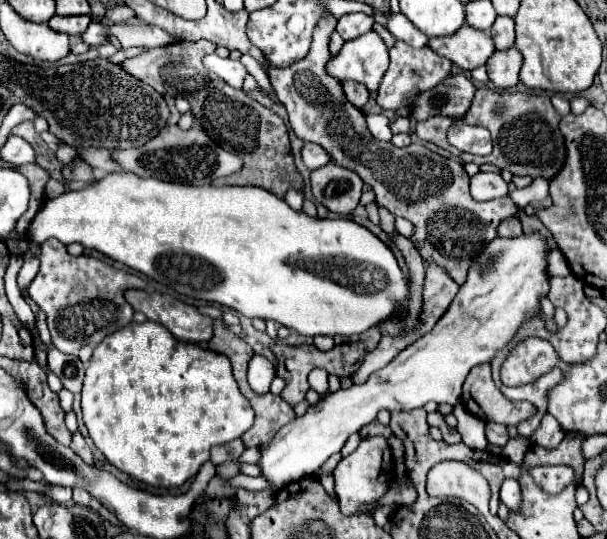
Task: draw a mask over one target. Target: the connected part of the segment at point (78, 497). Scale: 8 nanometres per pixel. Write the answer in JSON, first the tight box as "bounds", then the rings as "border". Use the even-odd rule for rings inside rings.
{"bounds":[73,487,103,509],"border":[[[75,487],[73,489],[73,501],[77,503],[77,505],[87,505],[87,507],[91,507],[91,509],[103,509],[101,505],[99,505],[99,501],[95,501],[91,495],[89,495],[89,491],[85,491],[85,489],[81,489],[81,487]]]}

